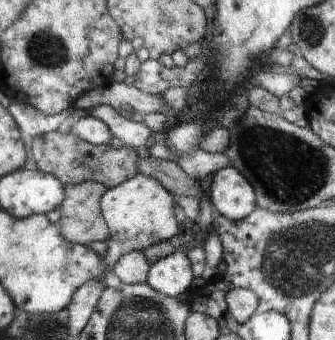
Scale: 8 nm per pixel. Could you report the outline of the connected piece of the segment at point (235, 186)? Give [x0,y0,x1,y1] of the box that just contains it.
[209,165,257,221]

